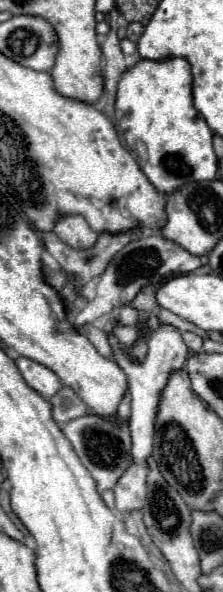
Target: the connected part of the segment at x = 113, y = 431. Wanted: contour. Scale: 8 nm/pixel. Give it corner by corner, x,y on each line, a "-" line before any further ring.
94,413
82,415
78,419
68,421
62,431
72,443
76,455
80,457
82,465
90,471
90,475
98,483
98,491
106,491
116,485
120,475
132,465
132,437
128,431
128,419
118,421
116,417
100,417

